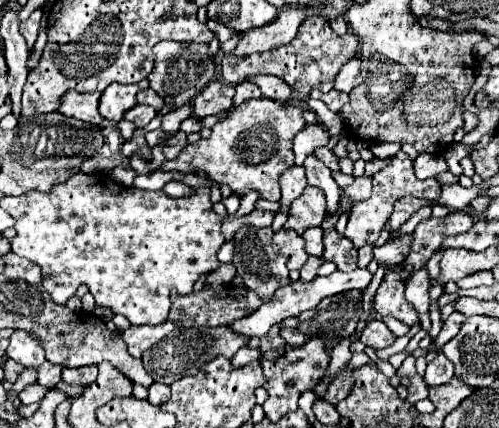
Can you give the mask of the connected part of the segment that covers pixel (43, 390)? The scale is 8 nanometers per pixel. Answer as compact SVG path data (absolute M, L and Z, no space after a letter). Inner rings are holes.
M32 383L24 391L20 391L20 401L26 403L26 405L30 405L34 401L40 401L46 393L48 393L48 387L42 387L40 383Z

